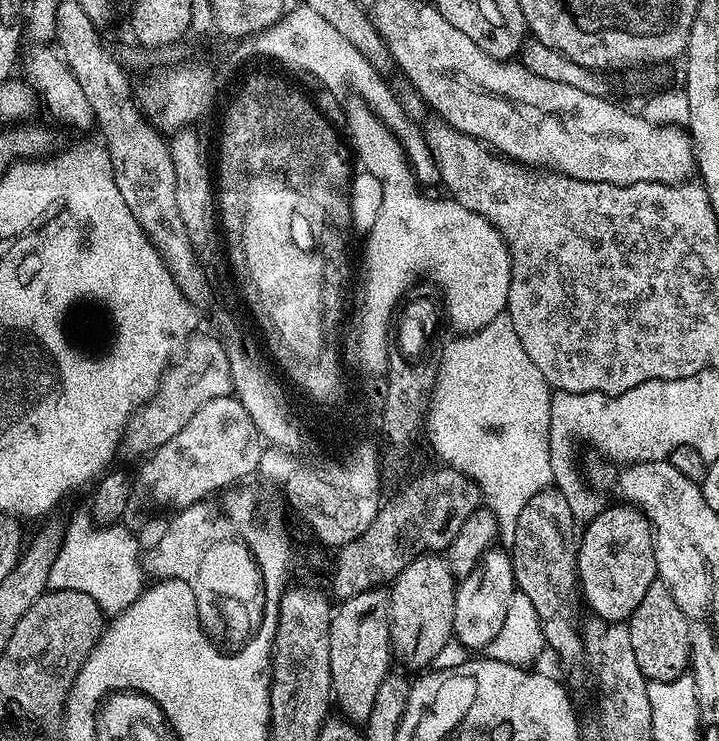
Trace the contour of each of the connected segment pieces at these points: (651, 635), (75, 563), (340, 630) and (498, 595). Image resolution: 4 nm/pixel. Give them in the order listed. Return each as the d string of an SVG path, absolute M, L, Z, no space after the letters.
M658 578L629 617L627 630L631 635L631 645L635 648L639 669L648 681L673 681L687 673L692 652L694 656L694 636L692 640L690 622L682 608L667 583Z
M88 514L74 517L68 529L63 529L54 566L50 566L48 588L90 594L108 614L119 614L139 599L146 589L142 549L132 532L116 527L120 526L97 526Z
M383 587L371 588L343 601L339 607L335 609L330 626L330 674L334 700L347 719L366 722L370 710L374 710L374 698L394 664L389 593Z
M488 550L472 565L472 573L459 581L456 590L453 630L455 639L460 639L468 648L484 650L490 642L498 638L506 621L507 608L513 596L518 592L512 557L507 551Z

